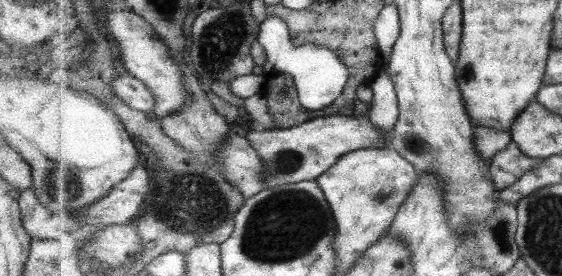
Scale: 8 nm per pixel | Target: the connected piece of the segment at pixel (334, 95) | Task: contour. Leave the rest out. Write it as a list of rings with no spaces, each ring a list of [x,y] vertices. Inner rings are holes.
[[[281,17],[266,18],[260,24],[258,43],[264,48],[266,60],[264,73],[270,77],[276,74],[290,74],[295,81],[300,103],[306,109],[324,110],[338,100],[350,78],[350,71],[334,51],[323,46],[298,47],[291,39],[291,29]]]

